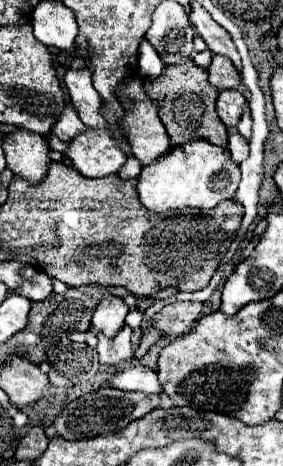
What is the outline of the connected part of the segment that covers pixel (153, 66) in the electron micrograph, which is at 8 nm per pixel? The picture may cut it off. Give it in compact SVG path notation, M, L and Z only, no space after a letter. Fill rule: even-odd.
M144 39L140 43L140 51L138 51L138 67L140 67L140 75L142 77L150 77L150 75L160 75L164 69L164 63L160 59L160 55L156 53L156 49Z

